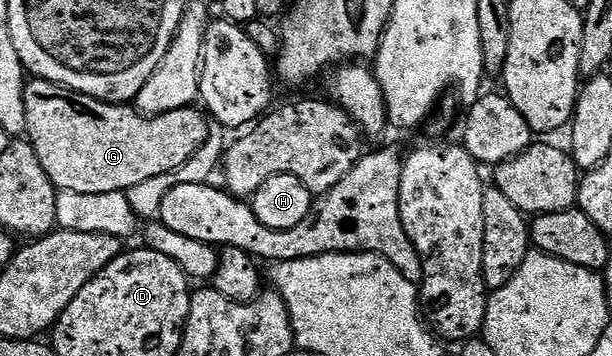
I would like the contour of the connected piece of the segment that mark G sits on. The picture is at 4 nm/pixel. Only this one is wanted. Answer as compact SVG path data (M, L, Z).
M33 79L25 86L27 140L35 147L43 171L58 191L66 194L103 195L104 192L132 191L136 185L156 182L163 175L183 167L207 143L211 121L197 107L176 109L158 117L145 117L129 103L100 101L86 93L57 85L53 81Z

